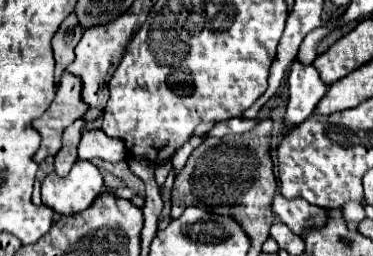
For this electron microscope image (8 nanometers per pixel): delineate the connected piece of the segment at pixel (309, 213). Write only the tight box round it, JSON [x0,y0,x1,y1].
[272,193,326,235]

